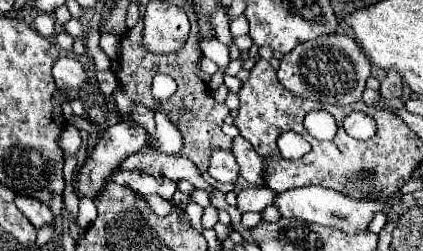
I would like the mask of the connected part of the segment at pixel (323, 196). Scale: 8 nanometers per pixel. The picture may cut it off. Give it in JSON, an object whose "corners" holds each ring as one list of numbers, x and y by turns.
{"corners":[[310,186,310,188,294,188,276,198,276,206,280,208,282,216,288,218,300,218,305,222,311,222,323,226,338,228,346,234,358,234,366,232,372,216,376,212,382,212,388,200,354,200,350,196,342,196,340,192,320,186]]}

